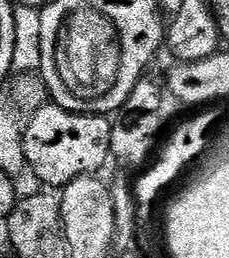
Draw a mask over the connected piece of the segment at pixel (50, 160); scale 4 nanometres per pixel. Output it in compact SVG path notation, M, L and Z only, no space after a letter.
M48 102L30 113L23 130L23 159L28 169L35 171L40 185L59 190L82 176L98 173L111 156L111 120L107 116L94 116L70 112L54 102Z

